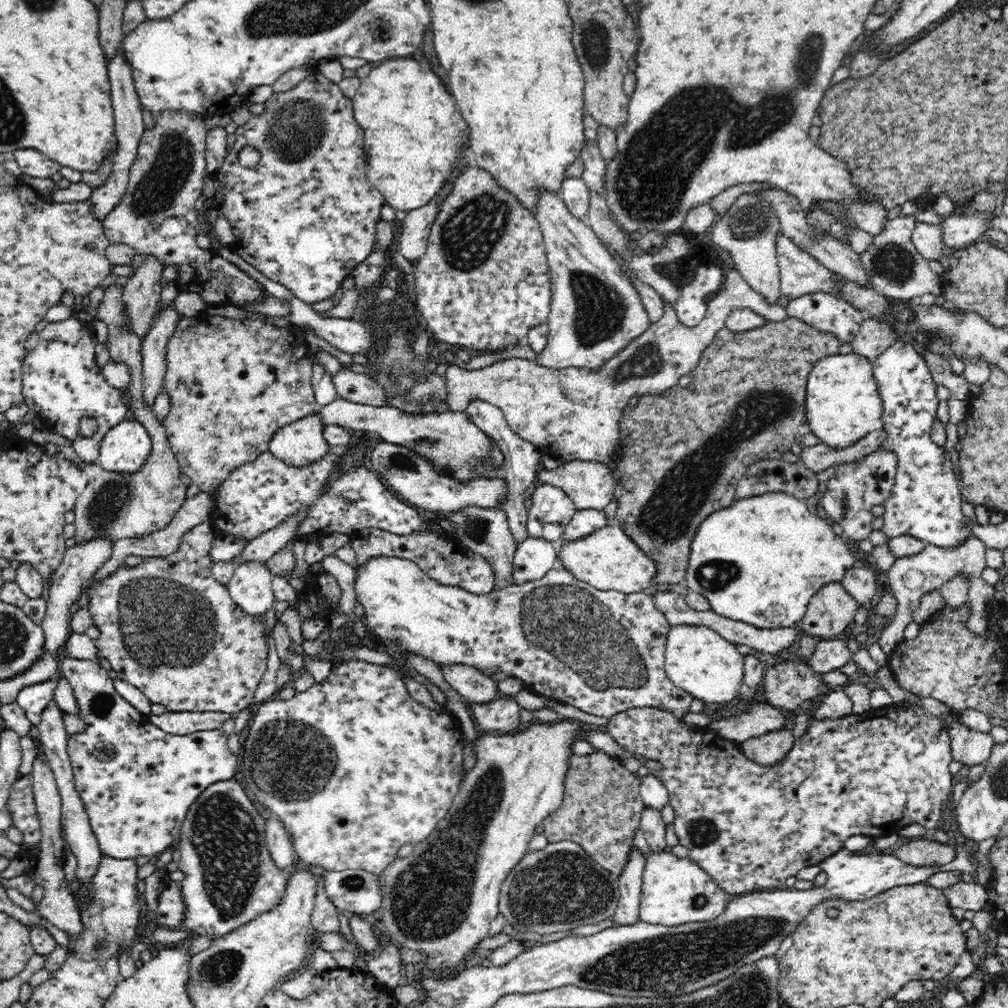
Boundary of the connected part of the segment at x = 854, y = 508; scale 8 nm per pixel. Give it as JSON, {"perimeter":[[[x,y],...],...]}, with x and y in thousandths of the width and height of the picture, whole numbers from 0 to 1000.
{"perimeter":[[[877,444],[861,450],[856,456],[828,462],[829,470],[819,478],[819,487],[815,494],[821,516],[835,522],[841,534],[848,537],[859,536],[865,524],[865,516],[869,513],[864,506],[867,502],[875,502],[887,488],[891,470],[891,451]]]}

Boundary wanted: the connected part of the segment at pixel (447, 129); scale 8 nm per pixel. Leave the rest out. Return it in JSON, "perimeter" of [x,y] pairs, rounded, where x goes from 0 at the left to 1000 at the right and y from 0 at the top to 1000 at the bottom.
{"perimeter":[[[416,56],[412,58],[398,58],[388,59],[379,63],[370,65],[368,71],[361,77],[358,77],[356,87],[348,97],[350,105],[350,114],[353,121],[359,125],[361,129],[361,143],[363,143],[363,155],[365,155],[363,173],[366,180],[371,184],[382,196],[382,201],[385,202],[392,209],[400,209],[404,211],[407,208],[415,208],[421,206],[423,202],[427,202],[439,186],[439,183],[449,174],[449,171],[457,165],[454,165],[454,161],[458,159],[458,164],[465,158],[465,164],[468,162],[468,154],[465,147],[465,127],[462,125],[462,119],[458,117],[458,113],[454,111],[452,107],[452,101],[450,97],[446,95],[446,91],[442,89],[442,85],[438,83],[436,75],[431,73],[429,65],[425,63],[422,59]]]}

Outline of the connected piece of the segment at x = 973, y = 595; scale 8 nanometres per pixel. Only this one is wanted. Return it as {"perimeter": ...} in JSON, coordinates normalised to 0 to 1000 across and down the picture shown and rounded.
{"perimeter":[[[966,531],[960,532],[956,538],[952,538],[948,543],[931,543],[926,540],[920,542],[907,552],[891,554],[887,562],[881,565],[881,579],[885,582],[886,591],[889,594],[889,607],[885,611],[886,616],[874,627],[872,640],[875,647],[883,651],[891,638],[897,633],[897,626],[905,615],[905,607],[913,601],[913,596],[918,589],[938,579],[946,572],[956,572],[960,578],[960,597],[962,614],[958,615],[957,620],[966,628],[975,632],[979,628],[980,603],[984,601],[987,583],[974,574],[974,566],[979,563],[977,560],[977,550],[980,544],[975,536]]]}

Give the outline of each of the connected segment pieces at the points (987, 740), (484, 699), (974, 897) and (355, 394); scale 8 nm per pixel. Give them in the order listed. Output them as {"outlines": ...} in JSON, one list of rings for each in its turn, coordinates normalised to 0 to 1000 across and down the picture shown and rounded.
{"outlines":[[[[949,714],[939,720],[939,725],[944,754],[950,755],[954,761],[970,760],[982,752],[986,732],[981,726],[963,723]]],[[[446,660],[438,662],[442,677],[454,687],[459,696],[466,699],[477,699],[499,693],[492,675],[482,672],[470,662],[460,660]]],[[[954,873],[948,879],[936,883],[941,899],[958,903],[976,903],[980,897],[980,887],[978,880],[971,876],[956,876]]],[[[338,365],[329,372],[329,379],[336,395],[357,402],[382,403],[383,390],[379,390],[381,386],[363,370]]]]}

